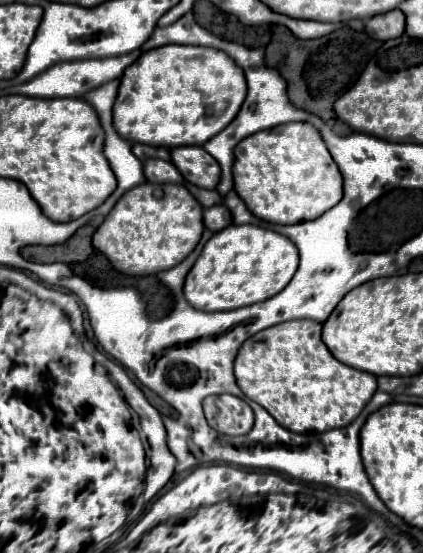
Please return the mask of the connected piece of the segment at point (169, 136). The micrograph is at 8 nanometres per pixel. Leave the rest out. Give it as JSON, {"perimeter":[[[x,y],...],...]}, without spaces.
{"perimeter":[[[163,45],[141,53],[141,57],[125,69],[119,85],[119,95],[113,107],[113,125],[117,133],[131,143],[157,147],[203,145],[221,129],[225,129],[239,113],[245,101],[247,85],[243,69],[223,51],[195,45]]]}

